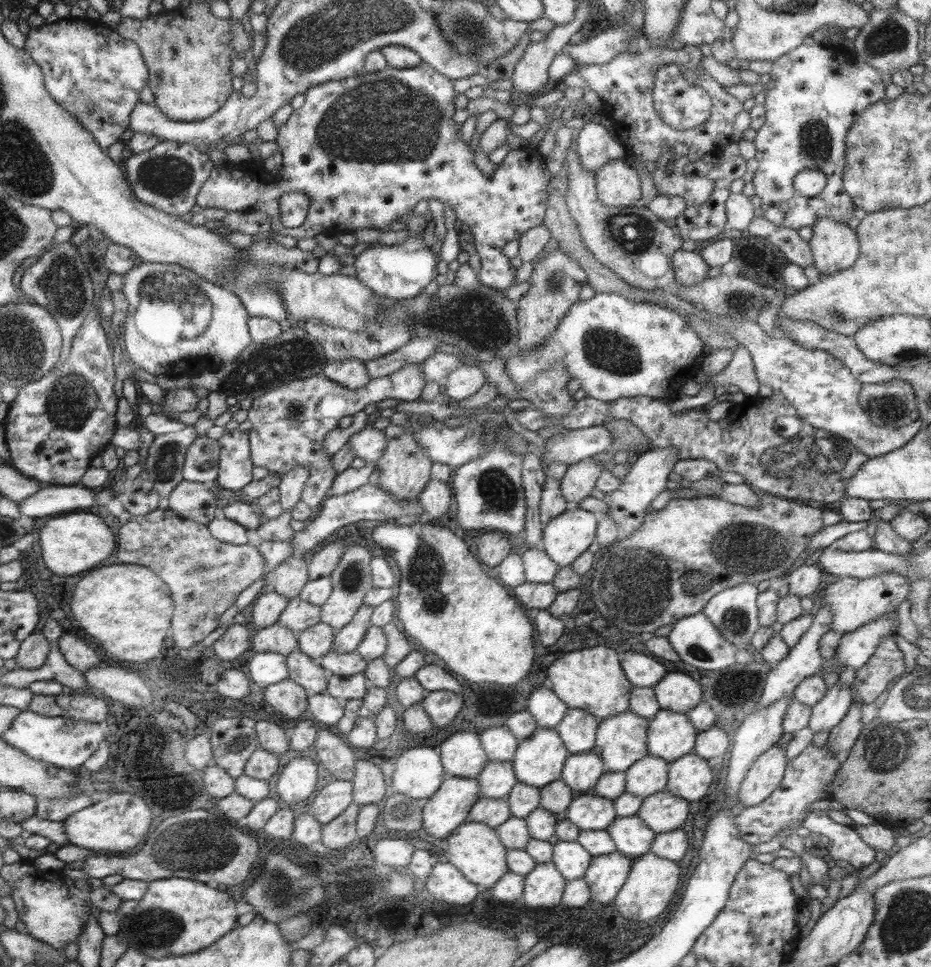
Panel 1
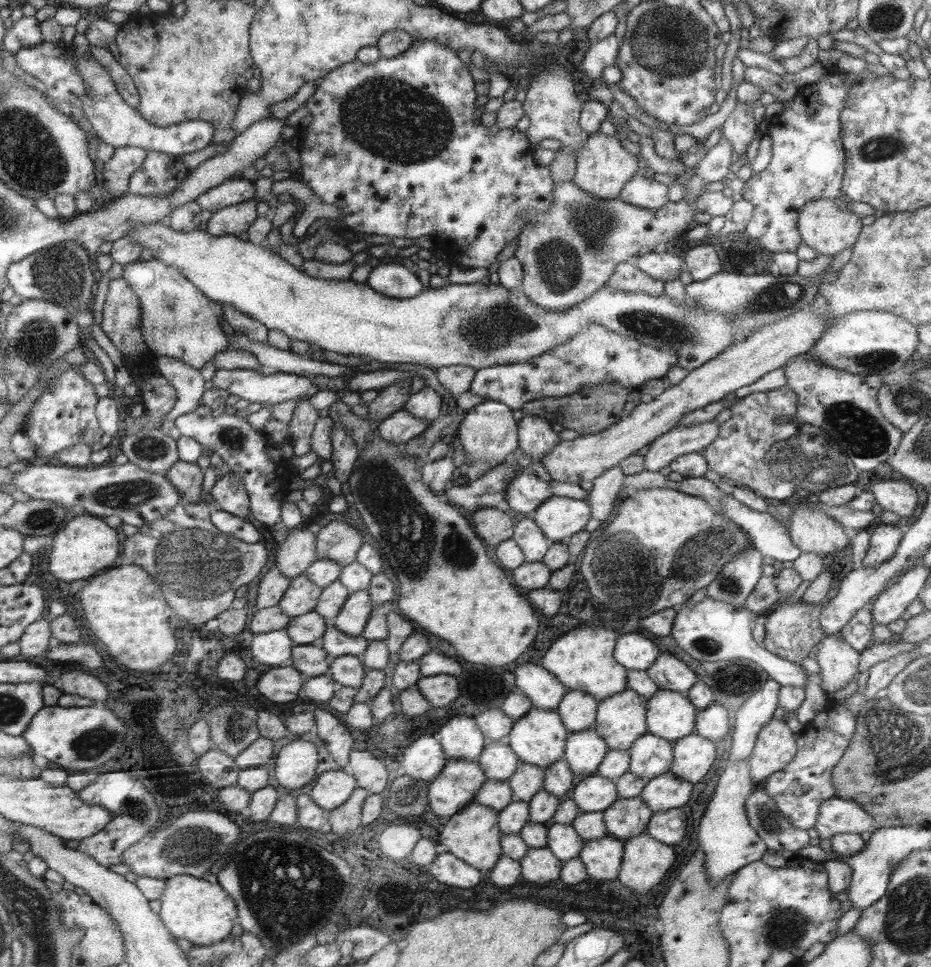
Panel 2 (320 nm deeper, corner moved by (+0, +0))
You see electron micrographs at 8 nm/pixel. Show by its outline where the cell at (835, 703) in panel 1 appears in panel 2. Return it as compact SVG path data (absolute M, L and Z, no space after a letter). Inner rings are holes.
M841 632L821 638L815 646L815 651L815 660L820 668L818 675L821 688L827 698L830 698L831 692L845 687L853 674L858 672L859 652L843 640Z

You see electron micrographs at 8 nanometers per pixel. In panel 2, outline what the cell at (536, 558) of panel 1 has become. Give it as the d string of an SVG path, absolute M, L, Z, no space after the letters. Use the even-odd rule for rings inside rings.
M530 516L513 523L511 538L517 543L527 562L541 562L542 556L552 543L544 537L541 529Z

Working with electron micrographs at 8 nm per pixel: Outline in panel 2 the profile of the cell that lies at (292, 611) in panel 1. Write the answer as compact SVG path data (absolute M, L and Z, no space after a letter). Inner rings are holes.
M305 573L294 576L287 585L287 590L276 604L284 615L299 616L313 611L322 588L311 582Z

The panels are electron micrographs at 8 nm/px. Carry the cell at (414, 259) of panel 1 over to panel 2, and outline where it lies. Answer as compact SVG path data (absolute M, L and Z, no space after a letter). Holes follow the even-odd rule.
M392 262L371 268L365 283L379 294L397 299L409 299L422 291L417 275Z

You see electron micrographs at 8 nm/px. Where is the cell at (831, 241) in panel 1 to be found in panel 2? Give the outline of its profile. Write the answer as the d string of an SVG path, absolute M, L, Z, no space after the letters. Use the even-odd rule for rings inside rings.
M815 199L802 206L797 215L796 227L801 243L819 255L835 256L856 241L862 225L860 218L853 215L849 208L841 210L831 199Z

